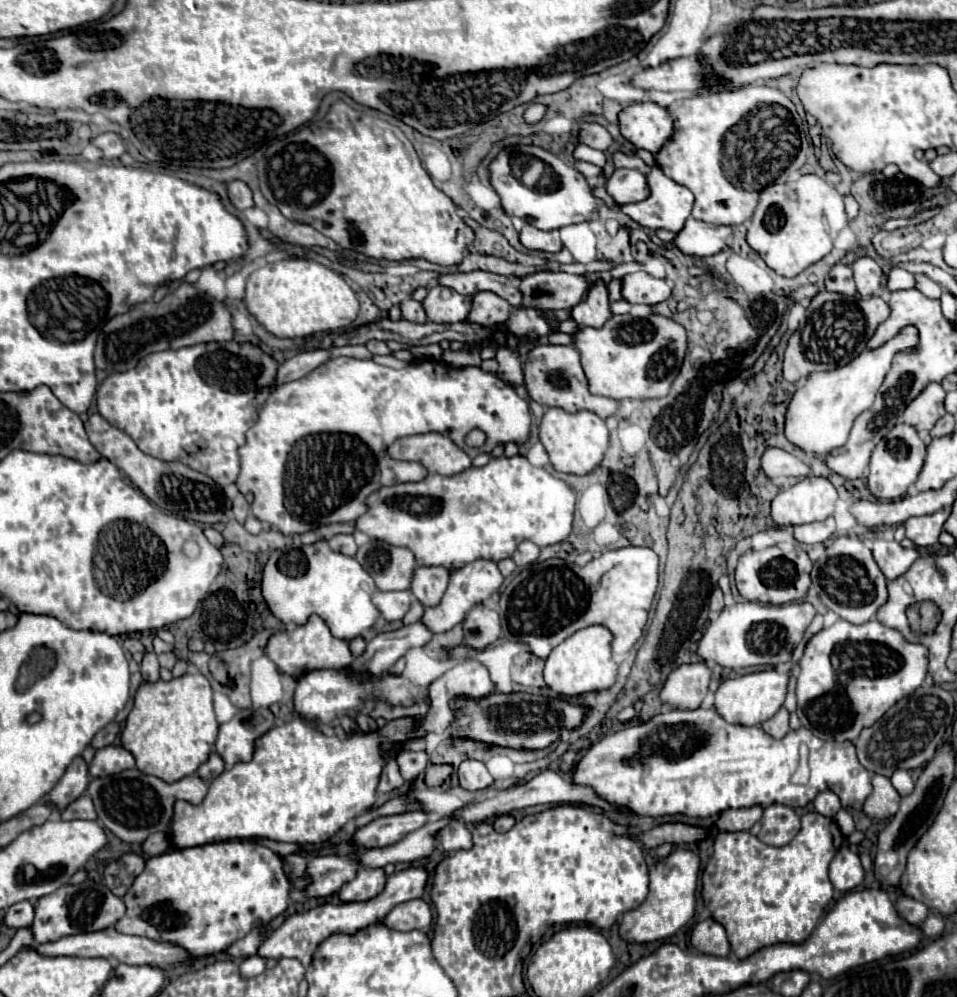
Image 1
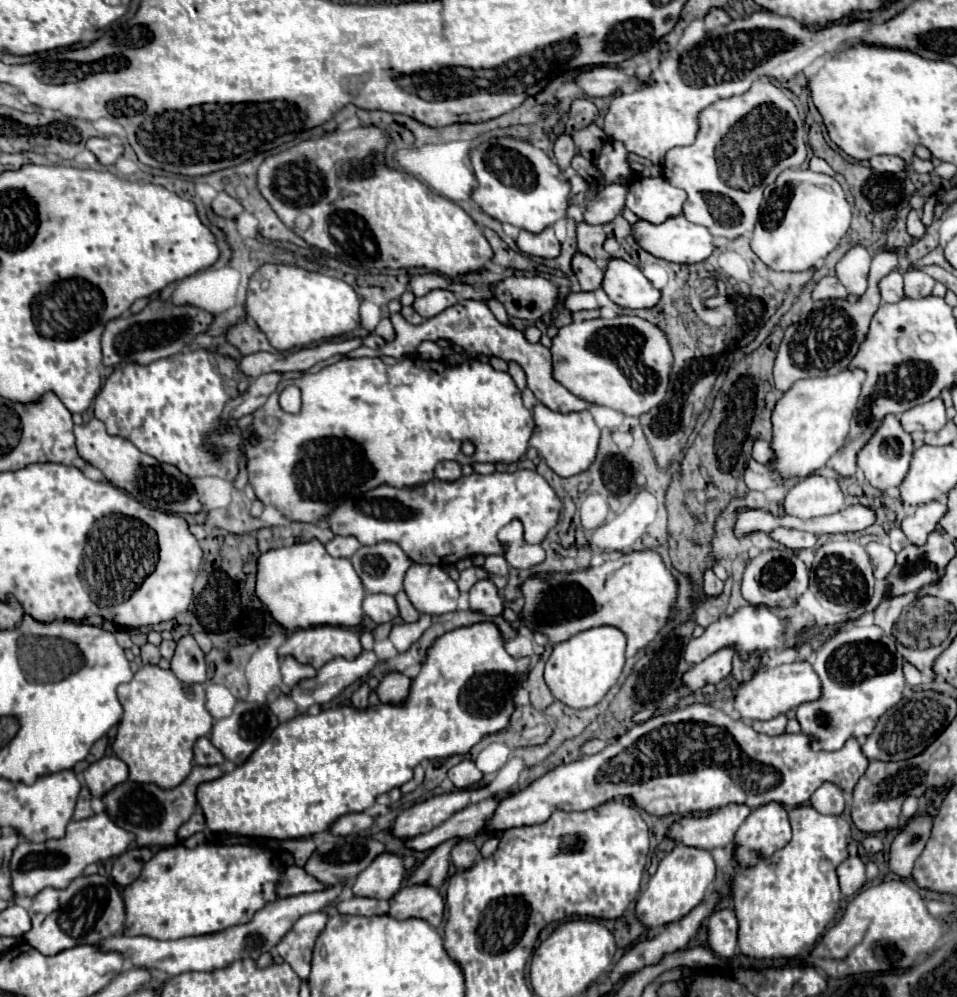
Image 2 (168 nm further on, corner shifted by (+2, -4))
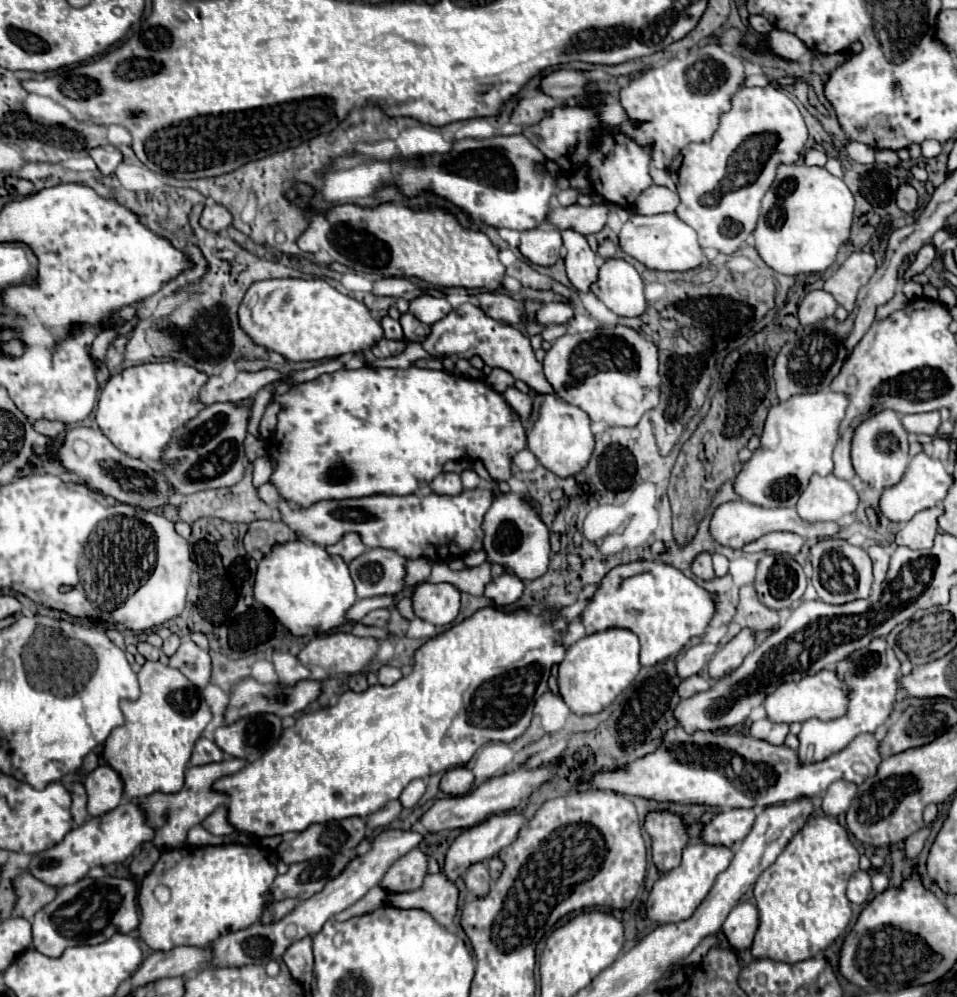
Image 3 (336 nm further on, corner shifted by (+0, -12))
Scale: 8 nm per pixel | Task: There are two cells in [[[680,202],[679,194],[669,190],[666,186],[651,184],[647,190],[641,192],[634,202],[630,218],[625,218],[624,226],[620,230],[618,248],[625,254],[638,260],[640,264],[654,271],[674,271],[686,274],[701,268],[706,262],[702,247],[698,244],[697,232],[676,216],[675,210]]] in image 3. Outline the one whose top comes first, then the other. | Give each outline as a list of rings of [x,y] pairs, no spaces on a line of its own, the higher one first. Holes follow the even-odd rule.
[[[652,183],[647,190],[638,196],[632,212],[646,216],[675,213],[679,202],[680,198],[677,192],[669,190],[666,186],[656,186]]]
[[[630,212],[630,214],[632,216],[628,220],[625,218],[624,226],[617,235],[619,238],[617,246],[646,268],[661,273],[673,270],[684,275],[686,274],[685,270],[690,270],[689,273],[692,273],[706,262],[706,256],[698,244],[697,232],[682,222],[675,213],[661,213],[652,216],[640,215],[635,212]]]

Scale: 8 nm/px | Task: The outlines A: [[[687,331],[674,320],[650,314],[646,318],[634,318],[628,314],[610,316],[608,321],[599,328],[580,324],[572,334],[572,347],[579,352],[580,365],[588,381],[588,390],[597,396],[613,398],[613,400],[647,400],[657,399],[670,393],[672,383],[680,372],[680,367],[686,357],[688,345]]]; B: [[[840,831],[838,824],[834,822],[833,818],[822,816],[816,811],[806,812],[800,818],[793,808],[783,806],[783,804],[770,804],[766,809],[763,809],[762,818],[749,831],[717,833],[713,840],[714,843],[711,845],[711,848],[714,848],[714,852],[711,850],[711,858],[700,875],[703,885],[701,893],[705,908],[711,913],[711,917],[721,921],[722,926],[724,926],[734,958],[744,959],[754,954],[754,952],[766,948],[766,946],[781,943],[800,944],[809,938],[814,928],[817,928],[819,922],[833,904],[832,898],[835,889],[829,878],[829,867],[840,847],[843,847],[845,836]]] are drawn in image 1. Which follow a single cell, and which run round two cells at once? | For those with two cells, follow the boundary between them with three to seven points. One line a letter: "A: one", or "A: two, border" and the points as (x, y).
A: one
B: two, border (800, 818), (800, 826), (797, 832), (787, 843), (781, 846), (771, 846), (749, 830)

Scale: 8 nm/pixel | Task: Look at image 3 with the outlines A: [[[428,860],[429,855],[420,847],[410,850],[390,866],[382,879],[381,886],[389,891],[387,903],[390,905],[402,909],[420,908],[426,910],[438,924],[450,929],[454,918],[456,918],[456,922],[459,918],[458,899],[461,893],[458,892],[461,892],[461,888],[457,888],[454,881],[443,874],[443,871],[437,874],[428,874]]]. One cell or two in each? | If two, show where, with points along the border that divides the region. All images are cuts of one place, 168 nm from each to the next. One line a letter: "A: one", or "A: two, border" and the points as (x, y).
A: two, border (428, 874), (418, 887), (409, 891), (389, 892)

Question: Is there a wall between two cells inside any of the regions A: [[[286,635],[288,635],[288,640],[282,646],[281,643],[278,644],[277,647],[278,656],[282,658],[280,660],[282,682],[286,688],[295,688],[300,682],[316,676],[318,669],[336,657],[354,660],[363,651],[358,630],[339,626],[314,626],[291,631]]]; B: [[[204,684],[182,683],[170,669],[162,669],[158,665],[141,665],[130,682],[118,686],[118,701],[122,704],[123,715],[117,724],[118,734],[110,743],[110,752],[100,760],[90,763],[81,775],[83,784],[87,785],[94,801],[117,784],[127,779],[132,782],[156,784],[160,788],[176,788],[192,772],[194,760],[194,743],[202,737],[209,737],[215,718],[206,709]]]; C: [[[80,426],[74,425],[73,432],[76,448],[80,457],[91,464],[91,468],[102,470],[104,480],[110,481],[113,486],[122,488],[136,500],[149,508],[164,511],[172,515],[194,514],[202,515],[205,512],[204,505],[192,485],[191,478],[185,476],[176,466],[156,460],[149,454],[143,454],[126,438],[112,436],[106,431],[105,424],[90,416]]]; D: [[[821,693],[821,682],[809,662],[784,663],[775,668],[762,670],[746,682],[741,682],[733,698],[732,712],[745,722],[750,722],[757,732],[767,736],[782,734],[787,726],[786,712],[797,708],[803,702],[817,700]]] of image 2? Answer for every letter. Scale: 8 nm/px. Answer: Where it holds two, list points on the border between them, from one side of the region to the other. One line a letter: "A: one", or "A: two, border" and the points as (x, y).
A: two, border (282, 658), (285, 655), (290, 655), (302, 663), (309, 664), (316, 671)
B: two, border (110, 753), (115, 754), (125, 763), (129, 778)
C: one
D: two, border (784, 714), (780, 713), (770, 719), (756, 720), (752, 724)

